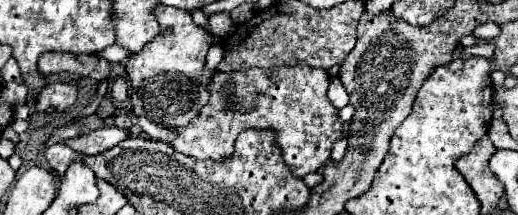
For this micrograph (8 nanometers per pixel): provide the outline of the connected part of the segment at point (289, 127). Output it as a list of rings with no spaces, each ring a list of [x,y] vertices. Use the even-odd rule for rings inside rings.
[[[281,67],[277,73],[275,73],[275,69],[249,69],[249,71],[235,71],[229,75],[217,71],[207,85],[207,91],[211,95],[209,103],[205,107],[201,107],[199,115],[187,127],[167,127],[177,133],[177,139],[171,143],[171,147],[183,155],[193,157],[193,159],[221,161],[221,159],[231,157],[233,147],[235,147],[235,139],[241,131],[245,131],[245,129],[273,129],[277,133],[285,163],[293,171],[293,175],[303,177],[307,173],[315,173],[329,161],[333,143],[345,137],[343,123],[339,119],[339,109],[331,105],[331,101],[327,97],[327,87],[329,87],[329,73],[321,71],[321,69],[313,69],[313,67]],[[227,79],[235,83],[235,101],[239,105],[237,111],[223,109],[221,85]]]

